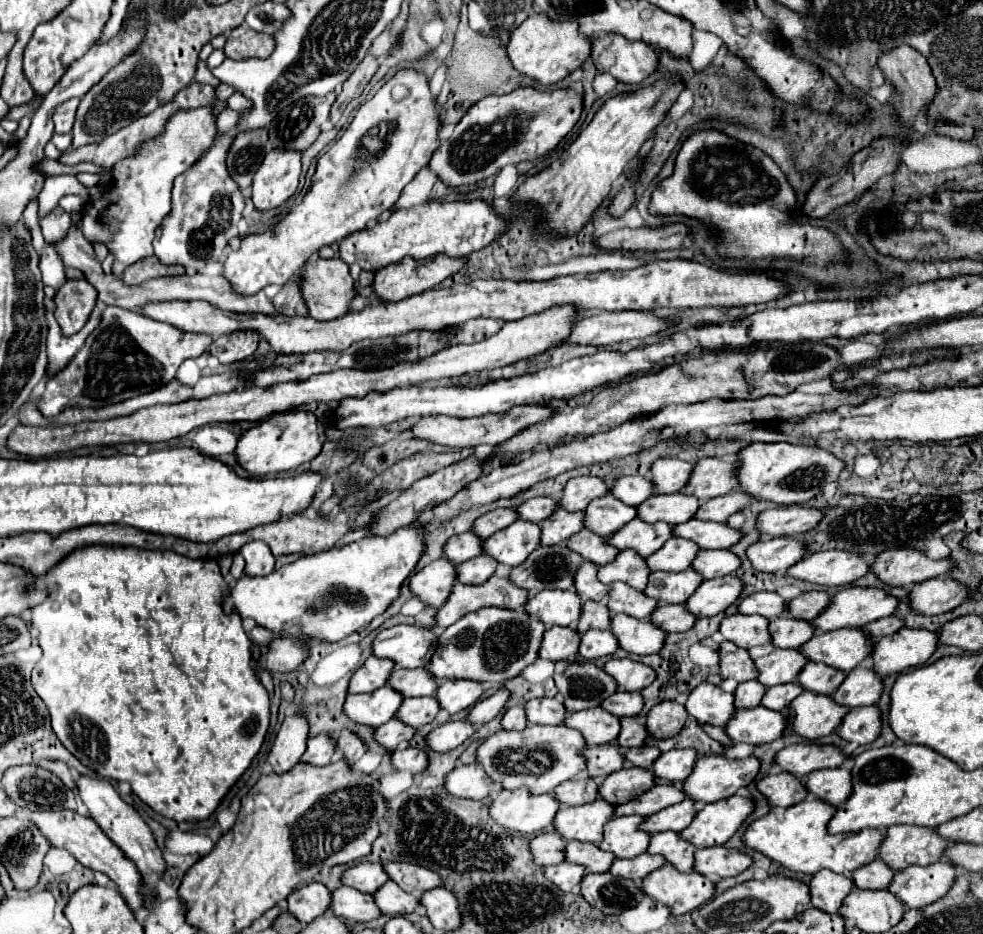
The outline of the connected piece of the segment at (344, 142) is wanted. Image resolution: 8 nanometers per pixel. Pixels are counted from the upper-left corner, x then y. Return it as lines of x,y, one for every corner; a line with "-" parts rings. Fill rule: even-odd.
400,70
376,92
372,100
364,102
358,108
342,138
334,142
334,146
324,156
320,156
316,172
312,176
312,186
306,192
302,204
288,212
274,228
260,234
244,236
240,248
236,252
230,252
224,262
222,274
230,282
234,292
252,296
268,284
286,284
318,248
346,238
348,234
358,232
370,222
378,220
378,216
400,198
404,186
430,162
430,156
438,144
438,126
440,120
436,114
436,102
432,100
428,90
428,80
414,70
-
400,86
404,86
406,96
398,100
394,90

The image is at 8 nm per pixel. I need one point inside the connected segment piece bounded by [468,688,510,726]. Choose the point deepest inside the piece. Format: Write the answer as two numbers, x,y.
485,710

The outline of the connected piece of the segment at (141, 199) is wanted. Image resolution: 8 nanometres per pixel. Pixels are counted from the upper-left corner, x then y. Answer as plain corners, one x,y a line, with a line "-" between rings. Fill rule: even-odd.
198,108
198,110
188,110
180,112
170,122
166,124
166,134
162,134
156,140
146,142
140,152
132,158
120,160
112,168
112,186
110,190
98,198
90,200
84,208
84,218
82,218
82,230
88,242
104,242
108,250
114,254
114,274
120,276
124,268
130,264
154,254
152,252
152,242
150,242
150,232
154,240
156,228
162,224
164,216
170,212
170,192
174,178
188,170
196,158
212,144
216,132
216,118
208,108
-
150,220
152,228
146,230
142,228
144,222

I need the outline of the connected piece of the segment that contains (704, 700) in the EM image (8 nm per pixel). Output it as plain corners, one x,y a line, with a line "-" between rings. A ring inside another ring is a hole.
704,682
690,692
686,700
686,710
700,724
712,724
724,728
736,710
734,694
728,694
720,686

